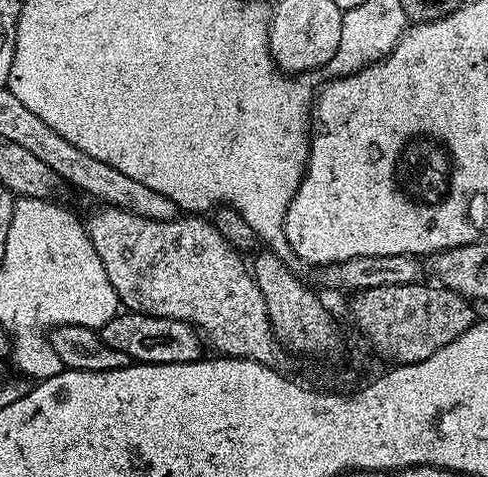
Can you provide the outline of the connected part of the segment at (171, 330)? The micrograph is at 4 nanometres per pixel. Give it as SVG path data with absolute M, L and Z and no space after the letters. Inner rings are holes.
M131 312L117 313L99 330L100 339L117 352L126 352L133 363L147 364L178 364L179 362L201 361L200 346L202 335L195 326L173 318L159 318L149 314L134 314Z

